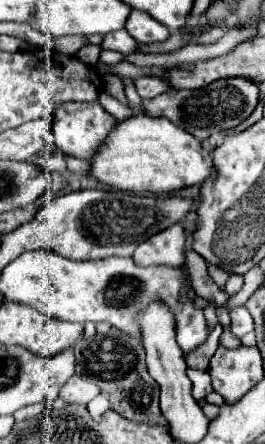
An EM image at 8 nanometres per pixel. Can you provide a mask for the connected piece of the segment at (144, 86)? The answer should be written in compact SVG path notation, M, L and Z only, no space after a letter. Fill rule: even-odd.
M139 76L139 78L131 78L133 80L133 86L137 90L137 94L143 98L143 100L151 100L163 92L169 90L167 82L163 82L161 78L157 76Z

